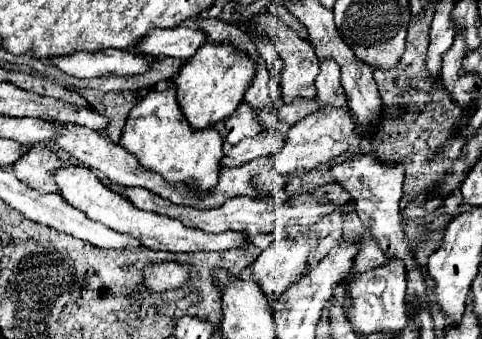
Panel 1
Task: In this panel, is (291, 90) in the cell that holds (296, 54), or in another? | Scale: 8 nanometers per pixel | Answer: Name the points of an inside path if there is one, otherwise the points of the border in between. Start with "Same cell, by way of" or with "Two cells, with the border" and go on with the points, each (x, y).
Same cell, by way of (296, 72)

